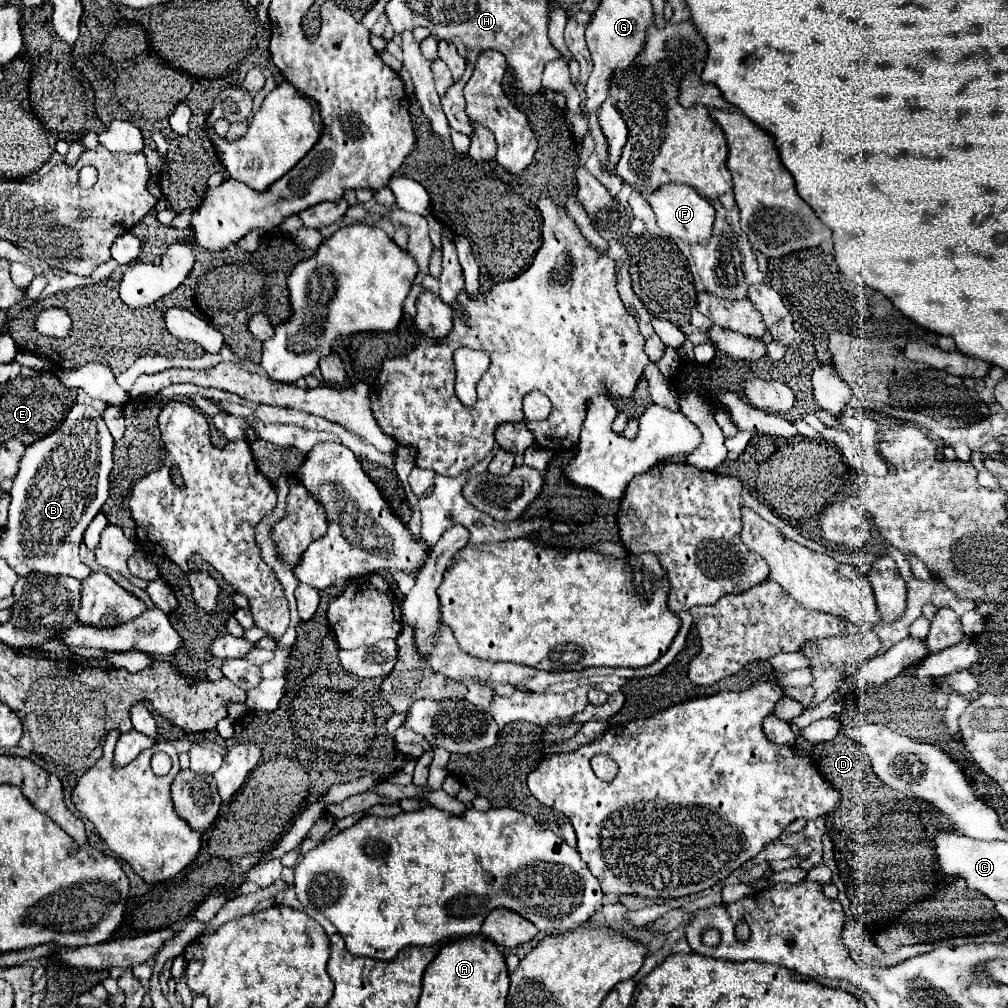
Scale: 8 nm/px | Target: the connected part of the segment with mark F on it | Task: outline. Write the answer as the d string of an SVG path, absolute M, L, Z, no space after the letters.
M665 184L657 188L653 194L649 194L649 204L657 216L659 228L669 234L671 238L681 238L689 244L699 244L707 242L711 236L713 220L715 220L715 210L709 204L709 200L701 198L701 194L695 188L681 186L681 184Z

